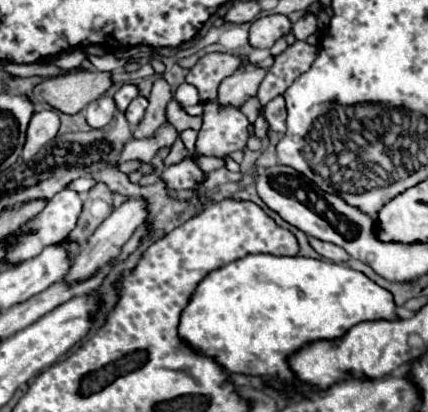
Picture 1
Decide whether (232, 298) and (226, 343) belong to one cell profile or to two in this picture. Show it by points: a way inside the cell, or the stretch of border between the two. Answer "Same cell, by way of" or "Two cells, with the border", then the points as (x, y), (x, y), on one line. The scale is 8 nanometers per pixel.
Same cell, by way of (230, 321)

